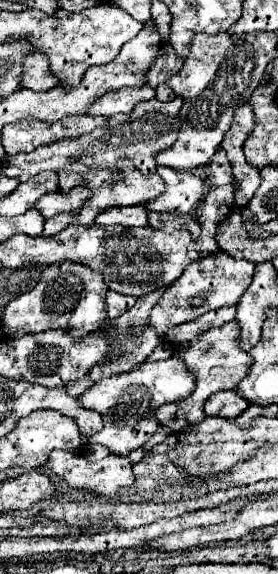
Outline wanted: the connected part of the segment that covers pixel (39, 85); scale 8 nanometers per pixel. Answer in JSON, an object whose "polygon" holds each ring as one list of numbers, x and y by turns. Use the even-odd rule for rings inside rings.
{"polygon":[[35,51,35,53,31,53,31,57,27,55,25,65,23,65,23,87,33,89,33,91,49,91,57,83,59,83,59,79,55,75,51,75,45,53]]}

